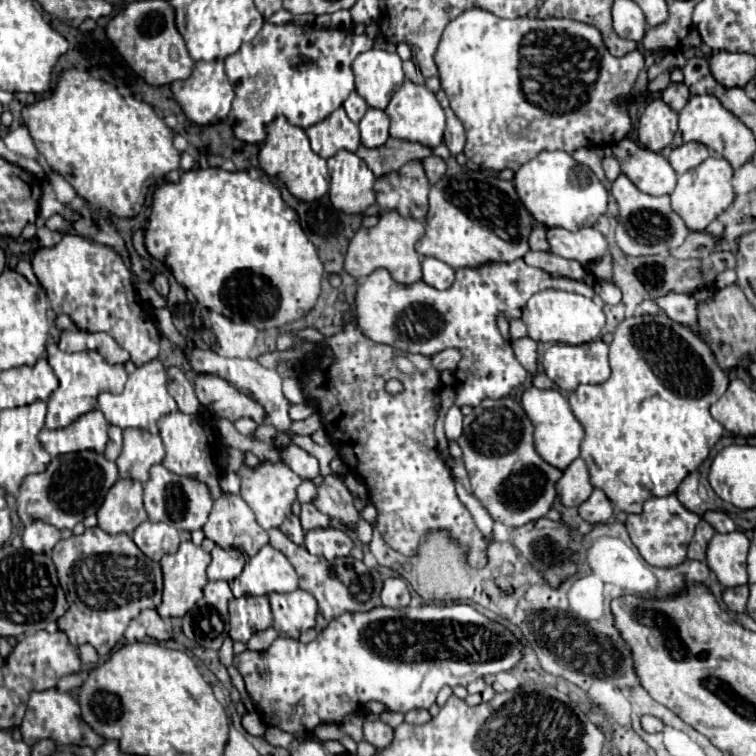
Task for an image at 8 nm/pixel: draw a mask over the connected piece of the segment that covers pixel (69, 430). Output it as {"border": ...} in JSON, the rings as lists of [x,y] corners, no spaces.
{"border":[[[94,409],[64,429],[42,429],[38,439],[52,457],[84,449],[104,453],[108,443],[108,421],[100,410]]]}

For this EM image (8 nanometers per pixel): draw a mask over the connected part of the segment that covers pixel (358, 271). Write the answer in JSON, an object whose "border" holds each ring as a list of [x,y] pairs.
{"border":[[[396,211],[386,213],[380,217],[380,221],[374,227],[356,231],[356,235],[352,237],[352,241],[348,245],[344,269],[354,279],[364,279],[374,269],[384,267],[384,269],[388,269],[388,273],[392,275],[394,281],[404,283],[404,285],[416,283],[422,279],[422,267],[420,267],[422,257],[414,249],[414,245],[416,245],[416,241],[420,241],[420,237],[424,237],[422,221],[412,219],[412,217],[400,217]]]}

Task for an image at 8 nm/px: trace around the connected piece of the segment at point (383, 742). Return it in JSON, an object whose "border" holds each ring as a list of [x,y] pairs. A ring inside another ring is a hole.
{"border":[[[366,721],[364,723],[364,739],[376,749],[384,749],[392,743],[394,729],[382,721]]]}

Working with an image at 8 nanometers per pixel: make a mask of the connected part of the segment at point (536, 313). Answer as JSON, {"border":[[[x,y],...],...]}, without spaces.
{"border":[[[544,289],[528,299],[528,305],[522,313],[522,321],[528,327],[528,337],[534,341],[582,345],[600,337],[600,331],[604,327],[604,311],[602,305],[598,305],[594,299],[588,299],[584,295],[558,291],[558,289]]]}

